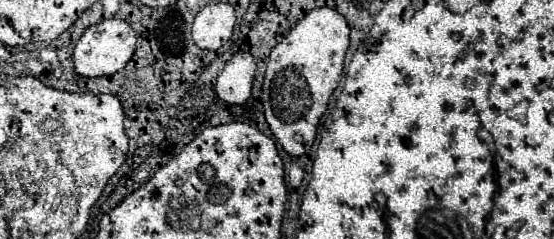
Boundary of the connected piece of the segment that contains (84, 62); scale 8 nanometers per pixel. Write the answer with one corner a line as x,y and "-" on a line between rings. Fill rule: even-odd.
106,18
94,26
90,26
82,38
74,44
72,60
78,74
84,76
108,76
126,66
136,50
136,32
124,18

